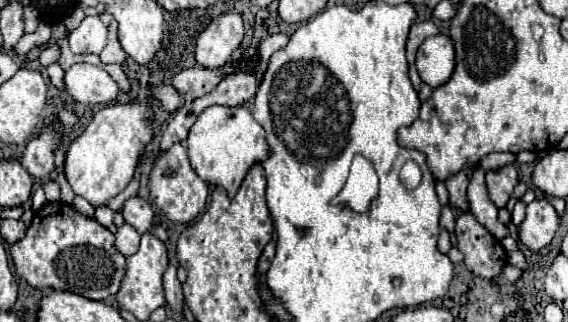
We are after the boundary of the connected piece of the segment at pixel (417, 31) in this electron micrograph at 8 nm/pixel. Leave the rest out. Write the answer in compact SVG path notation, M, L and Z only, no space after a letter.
M416 21L410 29L410 37L408 37L408 43L406 43L406 59L408 59L408 65L414 65L414 57L416 57L416 51L420 47L420 43L430 37L430 35L436 35L438 33L438 27L432 23L432 21Z

